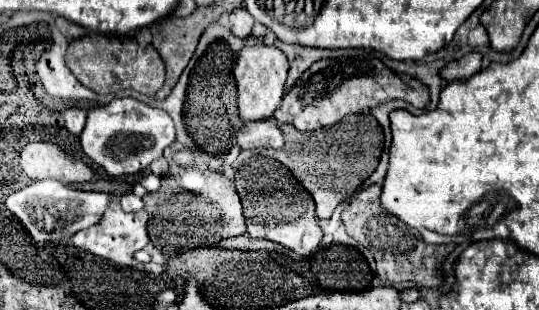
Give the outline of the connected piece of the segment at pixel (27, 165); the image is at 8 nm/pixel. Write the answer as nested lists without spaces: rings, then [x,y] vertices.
[[[29,142],[19,153],[19,165],[29,179],[51,177],[61,183],[83,183],[93,179],[93,169],[87,163],[71,159],[52,142]]]

